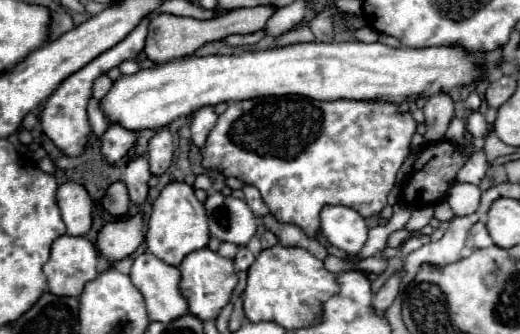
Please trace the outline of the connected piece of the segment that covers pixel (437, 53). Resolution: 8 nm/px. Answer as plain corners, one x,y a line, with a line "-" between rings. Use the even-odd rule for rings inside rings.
310,42
292,44
286,48
242,52
238,56
190,56
188,60
158,64
148,70
140,70
134,76
122,76
110,88
110,92
100,102
104,116
128,130
146,130
166,126
182,116
190,116
202,106
216,106
218,102
238,102
262,96
288,96
300,94
312,100
378,100
402,104
406,100
416,100
420,96
434,96
434,92
450,92
458,86
468,86
482,76
482,66
470,58
460,46
430,46
430,48
390,48
382,42
364,44
352,42

